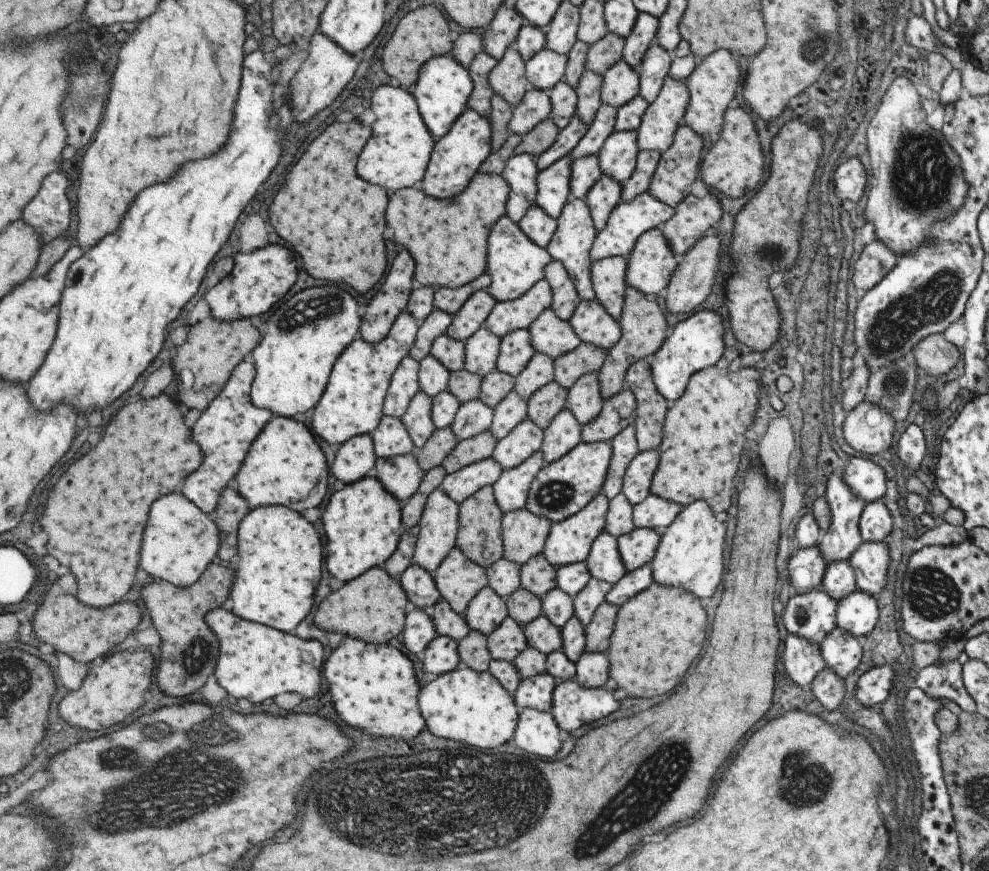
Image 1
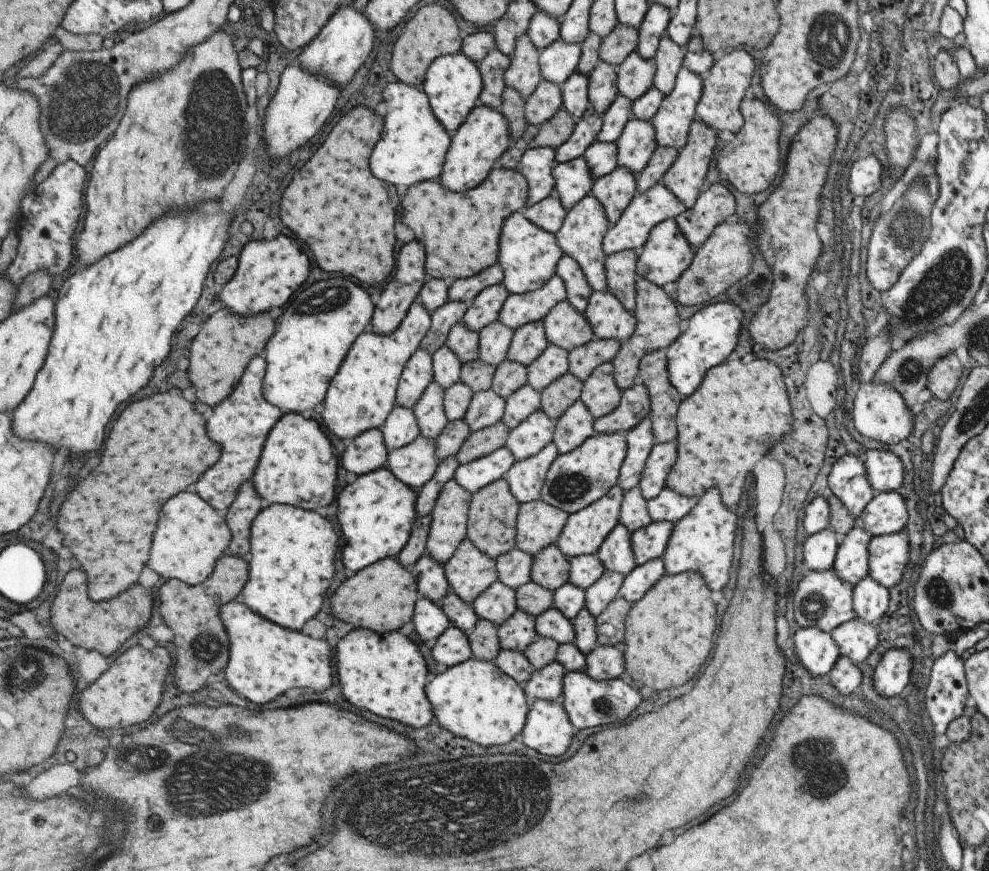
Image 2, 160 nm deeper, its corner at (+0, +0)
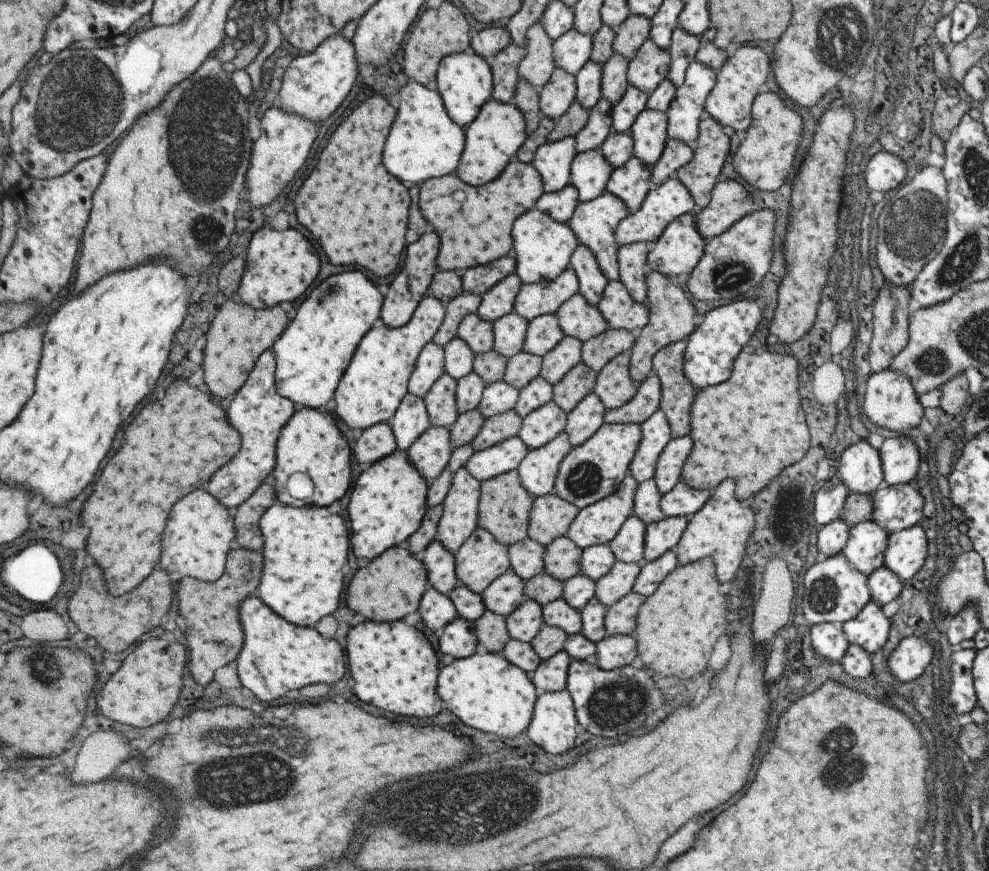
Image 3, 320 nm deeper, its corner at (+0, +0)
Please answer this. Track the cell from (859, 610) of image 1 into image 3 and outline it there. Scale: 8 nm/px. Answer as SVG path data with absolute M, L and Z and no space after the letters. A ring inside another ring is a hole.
M883 564L868 574L870 598L874 603L879 603L880 607L897 598L903 585L900 578Z

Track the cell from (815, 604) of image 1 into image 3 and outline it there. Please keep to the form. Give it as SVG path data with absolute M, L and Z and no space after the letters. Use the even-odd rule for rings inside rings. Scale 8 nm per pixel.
M841 553L831 555L807 568L803 576L801 614L809 626L819 623L841 624L859 614L869 602L868 576L859 572Z

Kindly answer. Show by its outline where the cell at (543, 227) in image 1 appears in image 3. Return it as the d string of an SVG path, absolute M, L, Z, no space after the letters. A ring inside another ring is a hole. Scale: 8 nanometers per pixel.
M571 184L560 191L541 194L534 208L546 212L553 220L567 223L578 203L578 190Z

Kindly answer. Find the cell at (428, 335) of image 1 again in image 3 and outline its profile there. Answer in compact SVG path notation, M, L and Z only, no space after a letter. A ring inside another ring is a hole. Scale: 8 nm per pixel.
M469 291L460 292L456 297L453 297L445 305L442 323L431 341L437 346L445 346L456 336L459 323L464 319L464 316L475 313L479 305L480 296Z

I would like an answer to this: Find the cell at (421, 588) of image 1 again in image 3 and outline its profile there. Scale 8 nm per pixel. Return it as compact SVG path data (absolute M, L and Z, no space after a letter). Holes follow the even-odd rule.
M431 541L419 559L424 564L428 576L428 586L447 595L459 584L454 571L454 555L439 541Z

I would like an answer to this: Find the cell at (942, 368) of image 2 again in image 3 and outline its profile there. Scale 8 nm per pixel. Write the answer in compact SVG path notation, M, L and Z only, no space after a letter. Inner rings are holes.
M964 374L957 375L939 387L941 396L939 397L939 407L951 421L959 420L968 404L971 395L967 388L967 379Z

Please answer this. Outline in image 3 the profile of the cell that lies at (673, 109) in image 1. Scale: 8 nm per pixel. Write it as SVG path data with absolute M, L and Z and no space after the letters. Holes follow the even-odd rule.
M695 60L688 64L685 69L683 82L676 88L674 97L671 99L667 110L664 112L667 117L666 136L692 145L698 135L698 124L704 116L704 102L709 91L715 84L716 73L708 66Z

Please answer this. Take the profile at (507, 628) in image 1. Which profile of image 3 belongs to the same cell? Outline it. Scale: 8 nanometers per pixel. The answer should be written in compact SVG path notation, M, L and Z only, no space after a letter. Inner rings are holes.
M527 598L506 616L506 629L510 638L526 643L539 632L543 623L542 607Z

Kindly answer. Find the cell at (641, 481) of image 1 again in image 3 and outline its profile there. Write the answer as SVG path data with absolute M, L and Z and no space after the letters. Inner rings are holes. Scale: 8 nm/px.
M689 435L672 437L663 447L652 477L661 495L669 492L681 480L681 467L686 461L691 447L692 438Z

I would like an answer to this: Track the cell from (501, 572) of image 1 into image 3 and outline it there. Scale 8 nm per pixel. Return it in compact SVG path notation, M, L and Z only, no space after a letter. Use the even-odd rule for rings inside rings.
M526 536L523 540L514 542L509 546L509 569L526 581L532 576L543 572L543 553L544 546Z

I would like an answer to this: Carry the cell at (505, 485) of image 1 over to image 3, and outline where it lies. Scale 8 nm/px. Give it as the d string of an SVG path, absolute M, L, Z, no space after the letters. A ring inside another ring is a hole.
M565 431L543 446L529 449L516 468L521 486L534 498L553 493L559 463L571 449Z

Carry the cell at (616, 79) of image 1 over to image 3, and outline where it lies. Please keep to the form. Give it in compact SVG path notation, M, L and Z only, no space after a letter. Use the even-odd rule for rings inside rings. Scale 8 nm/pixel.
M647 38L628 61L626 79L629 85L650 94L666 78L670 54Z

